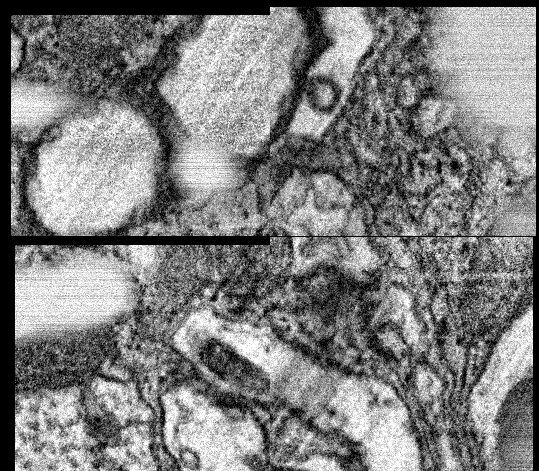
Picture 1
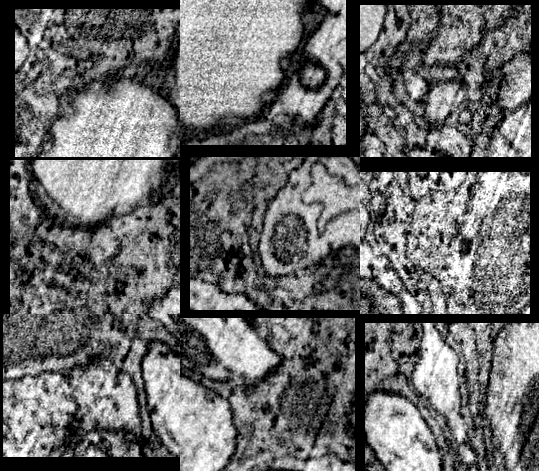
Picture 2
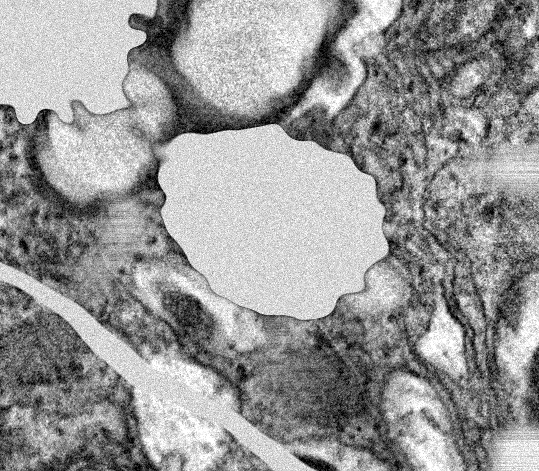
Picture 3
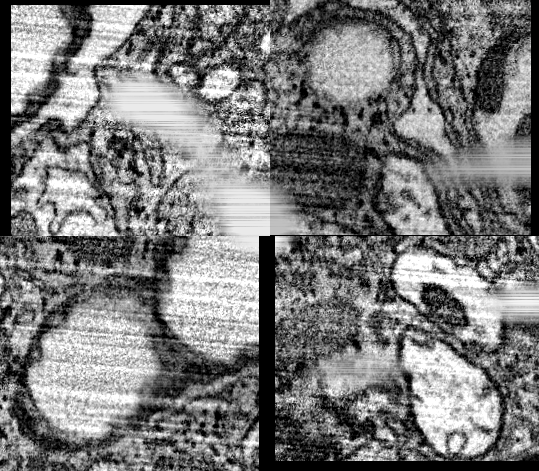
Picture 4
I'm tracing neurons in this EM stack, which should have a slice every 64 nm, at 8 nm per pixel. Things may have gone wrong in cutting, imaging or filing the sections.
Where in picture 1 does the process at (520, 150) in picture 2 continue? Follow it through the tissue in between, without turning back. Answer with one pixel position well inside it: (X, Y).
(515, 143)

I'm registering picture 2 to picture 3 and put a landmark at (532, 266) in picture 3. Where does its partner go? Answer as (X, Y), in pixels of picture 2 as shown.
(509, 299)

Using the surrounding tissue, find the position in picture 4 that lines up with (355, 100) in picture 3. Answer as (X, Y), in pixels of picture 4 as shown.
(89, 116)

